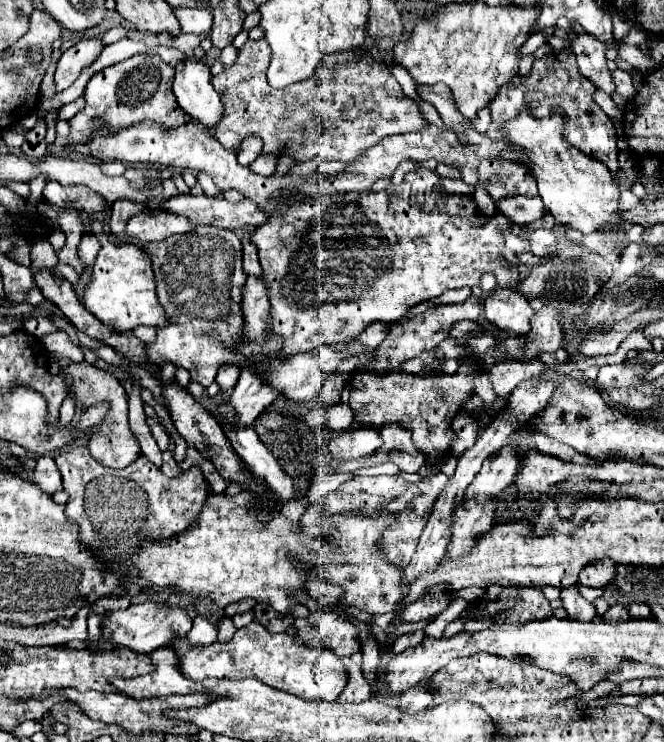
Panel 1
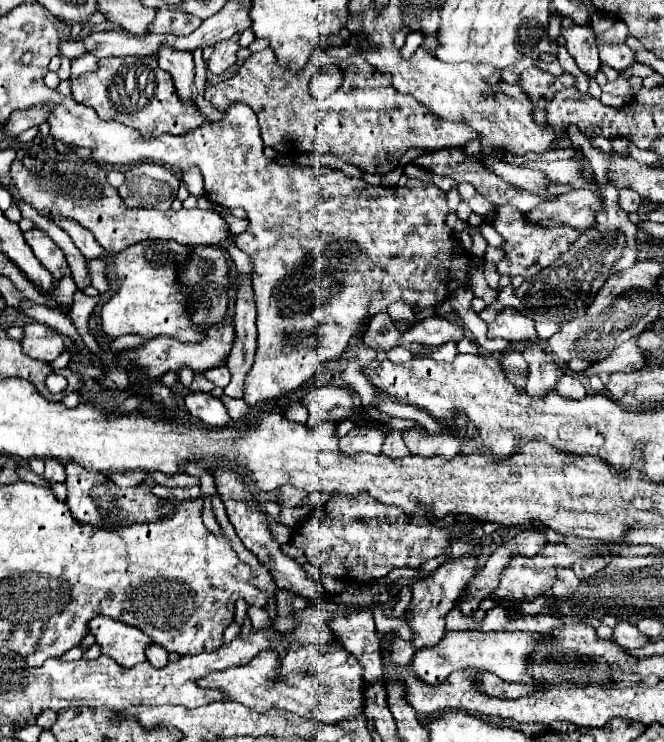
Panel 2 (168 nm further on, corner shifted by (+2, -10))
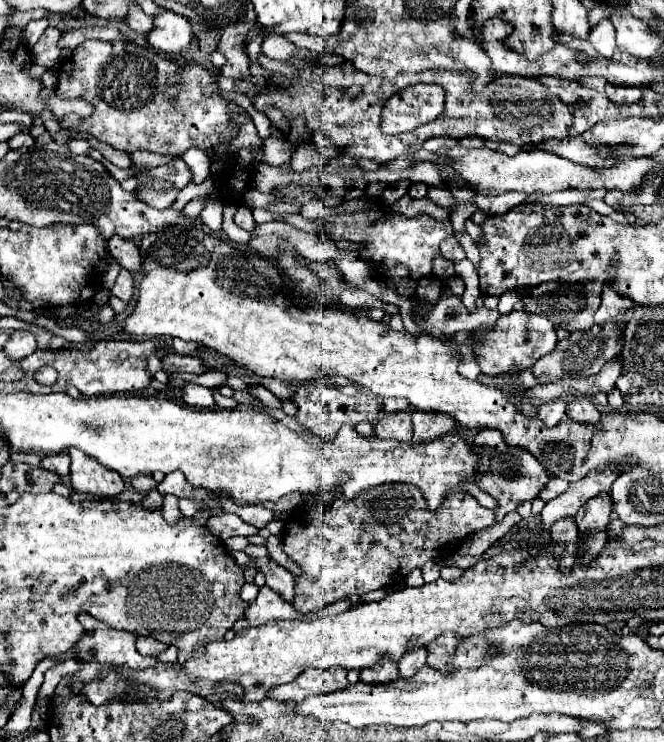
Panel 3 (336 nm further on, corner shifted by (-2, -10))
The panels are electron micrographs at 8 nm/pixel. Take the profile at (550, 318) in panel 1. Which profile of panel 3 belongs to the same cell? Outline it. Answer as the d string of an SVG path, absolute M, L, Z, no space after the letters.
M563 399L551 401L547 405L539 405L539 419L549 427L559 425L559 419L563 419L563 415L567 415L567 403Z

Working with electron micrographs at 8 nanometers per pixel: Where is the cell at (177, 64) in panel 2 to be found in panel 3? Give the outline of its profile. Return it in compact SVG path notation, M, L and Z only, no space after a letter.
M161 9L155 15L155 27L153 27L153 31L149 31L147 41L157 51L163 51L169 55L179 55L189 47L191 37L193 37L191 23L185 17L173 13L173 11Z

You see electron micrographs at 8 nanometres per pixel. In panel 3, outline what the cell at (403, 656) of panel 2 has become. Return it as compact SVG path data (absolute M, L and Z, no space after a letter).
M387 657L381 659L375 667L369 669L361 669L359 673L359 681L363 683L389 683L391 679L397 679L397 663L389 661Z

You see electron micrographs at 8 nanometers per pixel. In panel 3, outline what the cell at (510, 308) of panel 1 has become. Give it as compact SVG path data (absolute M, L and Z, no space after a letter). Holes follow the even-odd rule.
M513 311L507 317L499 317L493 331L489 331L489 335L493 335L493 339L489 339L489 347L487 347L487 339L481 339L483 345L473 345L473 351L477 353L477 361L481 367L481 373L485 375L501 375L501 373L513 373L513 371L521 371L521 369L529 369L533 367L533 363L547 355L555 343L557 343L557 335L555 335L555 327L549 319L529 313L529 311ZM483 353L491 353L491 357L499 357L499 359L507 359L513 365L483 365Z

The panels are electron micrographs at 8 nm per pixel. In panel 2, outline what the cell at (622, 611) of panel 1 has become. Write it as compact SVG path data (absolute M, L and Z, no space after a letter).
M621 620L614 628L613 641L625 649L643 647L647 643L647 637L637 631L637 627L627 621Z

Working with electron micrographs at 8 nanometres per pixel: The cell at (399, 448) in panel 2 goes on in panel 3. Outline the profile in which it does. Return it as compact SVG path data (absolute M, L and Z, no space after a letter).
M415 411L413 413L413 429L415 437L413 443L425 443L449 433L455 427L455 419L447 419L445 415L435 415L429 411Z

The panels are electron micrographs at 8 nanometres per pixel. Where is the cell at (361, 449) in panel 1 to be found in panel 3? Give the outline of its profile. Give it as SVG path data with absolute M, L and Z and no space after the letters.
M391 413L375 423L375 437L397 443L411 441L411 413Z

